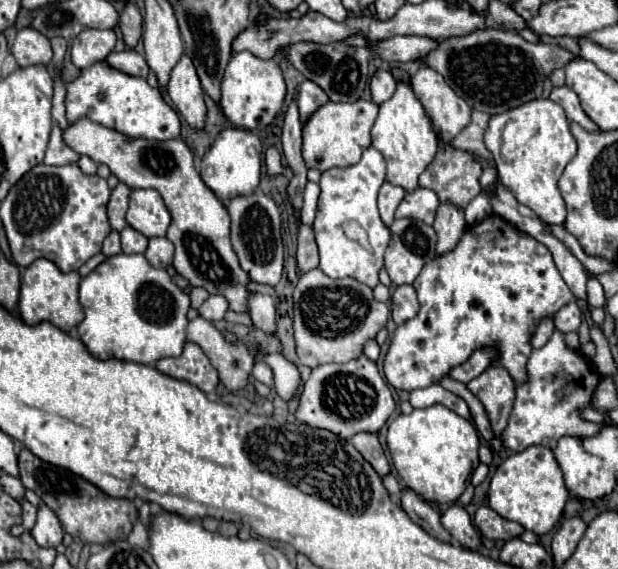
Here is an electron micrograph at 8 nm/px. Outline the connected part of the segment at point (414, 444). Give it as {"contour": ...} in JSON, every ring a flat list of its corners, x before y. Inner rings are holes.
{"contour":[[436,403,424,409,414,409,410,415,398,415,390,425,388,425,388,451,392,455,392,463,402,479,402,483,418,493,420,497,432,501,432,503,454,503,466,489,468,477,476,467,478,459,478,431,472,425,472,421,456,415,448,407]]}

